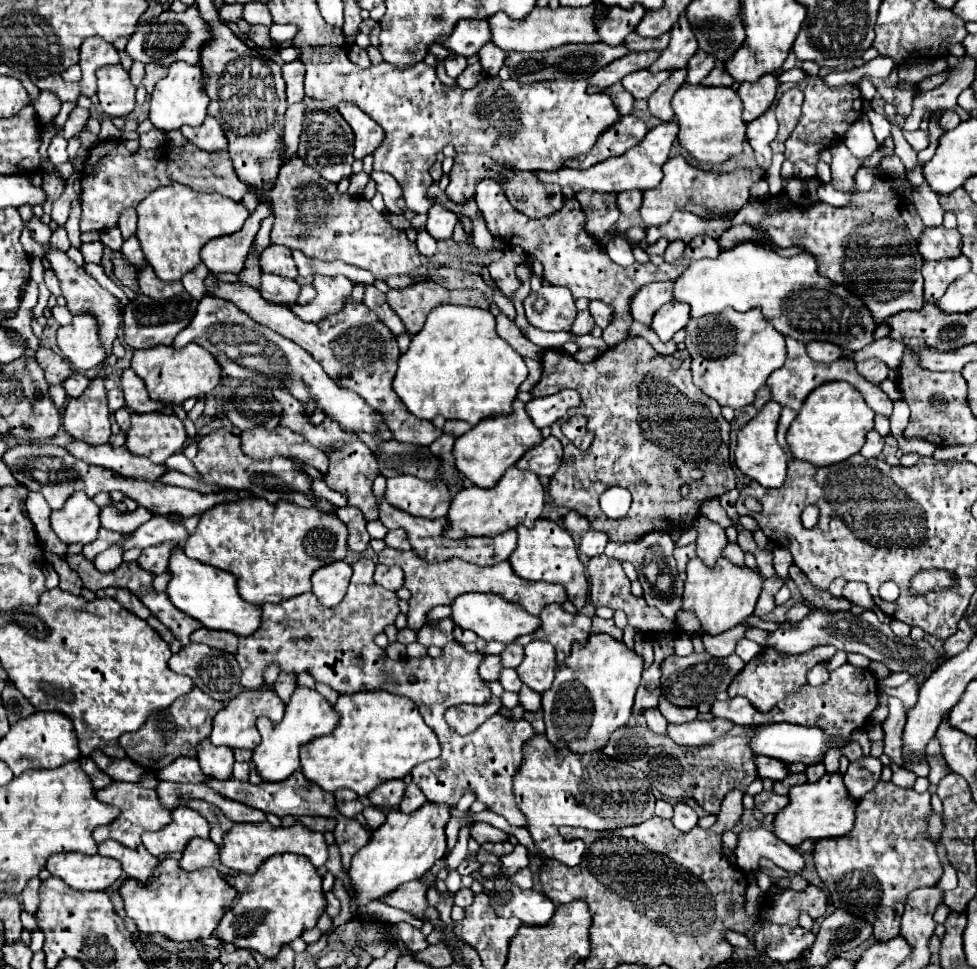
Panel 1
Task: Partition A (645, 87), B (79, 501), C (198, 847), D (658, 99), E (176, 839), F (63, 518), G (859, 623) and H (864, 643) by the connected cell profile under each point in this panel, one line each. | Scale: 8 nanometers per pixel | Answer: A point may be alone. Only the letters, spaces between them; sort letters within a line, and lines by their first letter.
A
B F
C
D
E
G H

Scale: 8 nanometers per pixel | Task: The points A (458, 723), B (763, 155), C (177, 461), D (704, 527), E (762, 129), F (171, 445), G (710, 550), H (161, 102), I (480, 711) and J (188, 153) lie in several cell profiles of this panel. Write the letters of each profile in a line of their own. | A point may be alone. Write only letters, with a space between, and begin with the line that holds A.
A I
B E
C
D G
F
H
J

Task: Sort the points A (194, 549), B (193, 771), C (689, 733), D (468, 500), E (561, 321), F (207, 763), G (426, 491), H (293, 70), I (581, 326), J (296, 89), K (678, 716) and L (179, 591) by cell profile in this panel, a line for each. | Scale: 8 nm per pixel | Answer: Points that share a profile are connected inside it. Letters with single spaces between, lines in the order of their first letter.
A
B
C
D
E
F
G
H J
I
K
L

